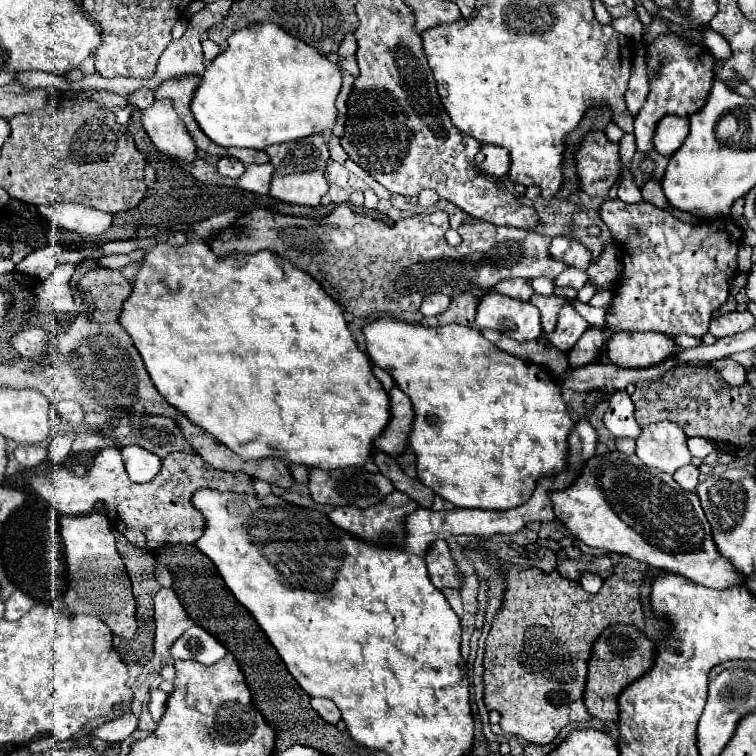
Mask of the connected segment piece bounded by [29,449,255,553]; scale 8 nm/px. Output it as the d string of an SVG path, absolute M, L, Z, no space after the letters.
M103 449L95 455L91 469L83 475L77 477L73 471L67 471L67 468L59 466L52 471L41 471L31 473L29 475L29 483L31 487L37 491L42 499L45 499L56 511L61 515L85 515L91 513L91 507L101 501L107 507L107 517L111 521L111 525L135 547L145 549L149 553L153 553L155 549L161 549L169 543L187 543L187 545L195 545L197 539L203 535L205 531L205 517L201 515L199 509L193 507L191 497L195 491L199 489L219 489L219 491L231 491L231 493L247 493L247 495L255 495L253 487L251 487L251 477L247 475L233 475L221 469L211 467L209 463L205 463L201 459L201 455L197 453L174 452L169 454L169 457L162 459L161 471L149 481L149 483L133 483L127 477L127 471L123 467L121 461L121 451L119 449Z

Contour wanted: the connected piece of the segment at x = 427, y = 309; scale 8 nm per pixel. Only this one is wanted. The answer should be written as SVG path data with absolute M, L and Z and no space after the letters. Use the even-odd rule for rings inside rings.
M431 293L431 295L427 295L427 297L423 299L419 311L421 311L425 317L429 317L429 315L439 315L441 311L445 311L445 309L449 307L449 303L451 303L451 297L441 295L441 293Z

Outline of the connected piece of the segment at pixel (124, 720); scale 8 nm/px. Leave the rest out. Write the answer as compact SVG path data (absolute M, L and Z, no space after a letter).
M127 713L127 715L119 717L119 719L113 719L113 721L107 721L107 723L99 725L99 727L95 727L91 731L91 737L103 739L103 741L113 741L113 743L123 741L137 729L137 725L139 725L137 715Z

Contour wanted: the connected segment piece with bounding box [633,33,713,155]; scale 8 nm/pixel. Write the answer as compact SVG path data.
M675 33L661 35L653 43L649 43L649 95L645 105L635 117L635 145L637 151L643 155L649 155L653 149L653 135L657 129L657 123L665 115L677 115L677 117L689 117L695 111L699 111L709 95L709 89L713 85L713 55L705 45L689 43L681 39Z

